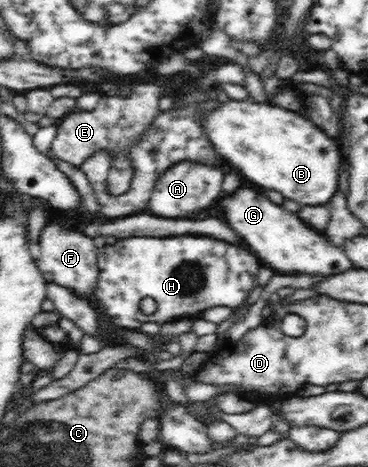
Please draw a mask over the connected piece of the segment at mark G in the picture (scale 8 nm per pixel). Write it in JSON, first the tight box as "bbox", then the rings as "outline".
{"bbox":[221,186,349,274],"outline":[[[241,186],[237,192],[229,193],[229,196],[221,198],[221,208],[225,214],[225,221],[233,227],[233,230],[245,238],[253,252],[265,266],[277,270],[283,274],[341,274],[349,270],[349,258],[341,248],[331,246],[323,236],[319,236],[315,229],[311,229],[297,213],[291,214],[281,206],[275,206],[267,194],[251,188]]]}

